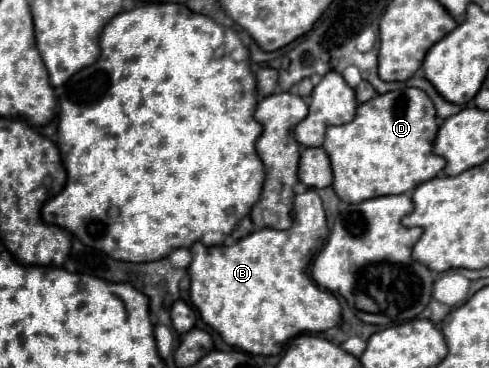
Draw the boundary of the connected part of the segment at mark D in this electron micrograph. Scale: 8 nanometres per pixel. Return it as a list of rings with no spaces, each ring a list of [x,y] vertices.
[[[419,88],[393,90],[359,104],[357,116],[349,124],[331,126],[327,128],[327,134],[325,134],[323,150],[329,154],[329,160],[331,160],[335,194],[347,204],[357,204],[377,196],[407,194],[421,182],[435,178],[445,166],[445,160],[433,154],[433,140],[437,136],[437,128],[439,126],[437,126],[433,102]]]

